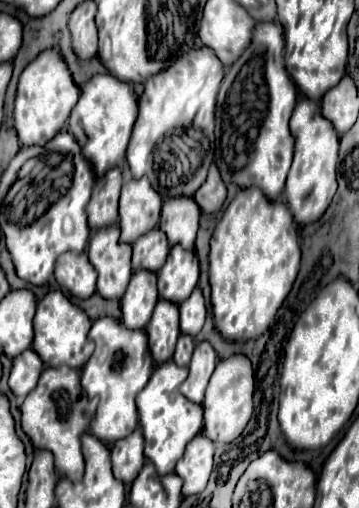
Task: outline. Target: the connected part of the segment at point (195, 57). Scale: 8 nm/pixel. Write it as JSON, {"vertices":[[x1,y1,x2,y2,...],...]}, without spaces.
{"vertices":[[195,47,189,53,181,55,171,67,145,81,145,91,139,99,139,117,127,149,127,163,135,179,153,175,151,153,155,151,155,145,163,141,163,137,167,137,167,133,175,133,175,129,187,129,187,125,195,125,203,133,211,133,213,129,214,135,215,107,223,71,223,63,211,49]]}

